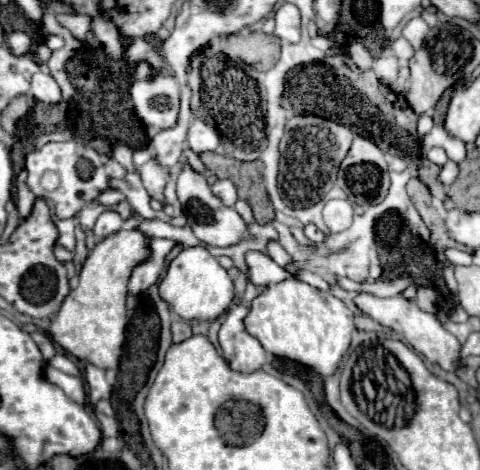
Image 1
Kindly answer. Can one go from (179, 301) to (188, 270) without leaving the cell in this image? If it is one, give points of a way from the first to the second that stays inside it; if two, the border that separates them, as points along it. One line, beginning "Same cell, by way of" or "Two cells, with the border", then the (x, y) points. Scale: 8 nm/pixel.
Same cell, by way of (188, 284)

